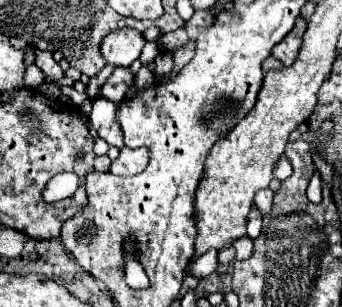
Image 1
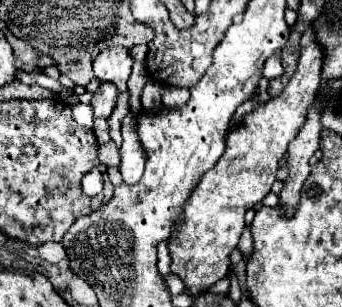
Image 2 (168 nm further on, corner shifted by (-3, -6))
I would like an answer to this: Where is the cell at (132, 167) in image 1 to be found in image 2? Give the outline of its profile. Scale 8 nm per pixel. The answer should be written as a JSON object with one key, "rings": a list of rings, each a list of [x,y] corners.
{"rings":[[[127,114],[121,120],[121,134],[123,134],[123,144],[119,148],[121,152],[121,176],[125,184],[137,184],[143,176],[143,166],[145,166],[145,152],[143,146],[139,144],[139,138],[135,136],[135,120],[139,114]]]}

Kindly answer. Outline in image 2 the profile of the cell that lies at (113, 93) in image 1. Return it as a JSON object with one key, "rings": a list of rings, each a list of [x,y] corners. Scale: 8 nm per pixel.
{"rings":[[[103,82],[91,100],[95,118],[109,118],[113,106],[115,106],[115,100],[117,100],[117,88],[111,82]]]}

